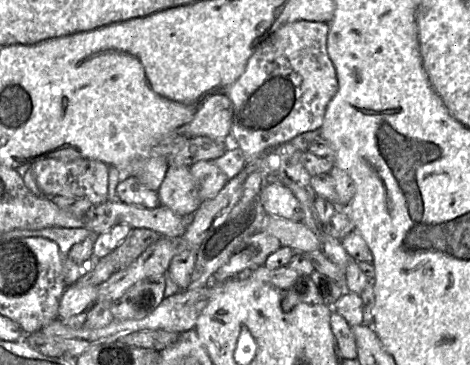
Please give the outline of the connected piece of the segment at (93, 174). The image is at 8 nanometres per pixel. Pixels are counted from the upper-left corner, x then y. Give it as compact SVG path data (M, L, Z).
M43 159L31 164L31 170L42 197L85 197L93 206L108 200L109 166L104 162L92 159Z

